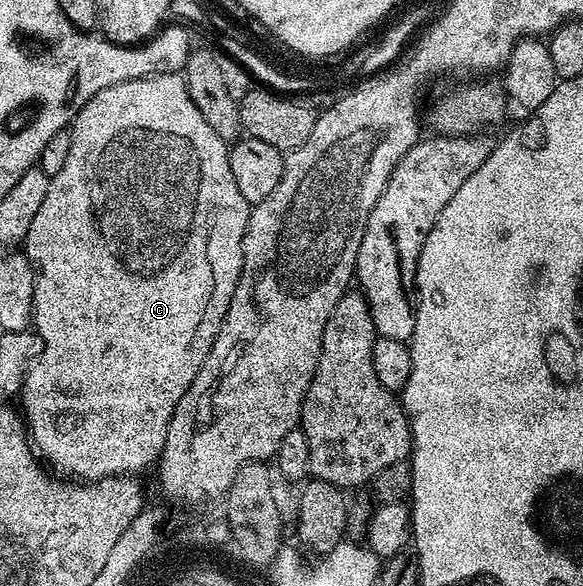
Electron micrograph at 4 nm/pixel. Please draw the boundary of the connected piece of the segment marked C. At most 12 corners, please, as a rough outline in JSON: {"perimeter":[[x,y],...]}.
{"perimeter":[[181,74],[108,85],[24,240],[47,468],[161,456],[252,205]]}

